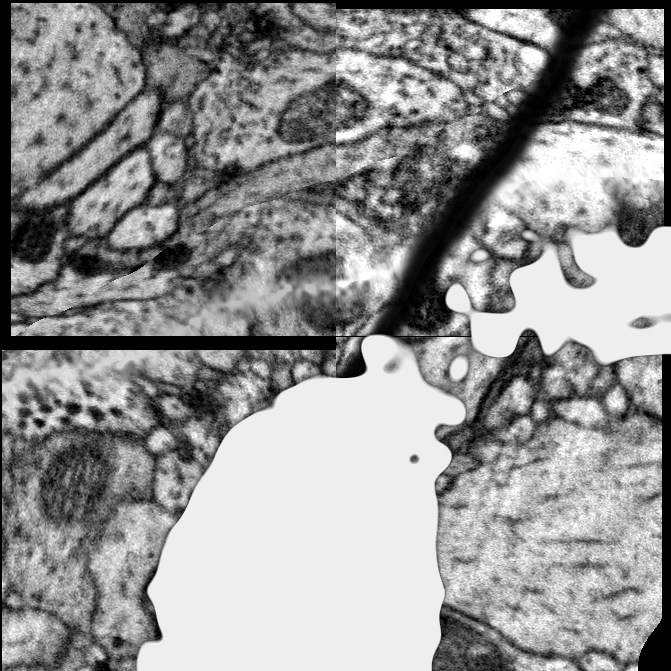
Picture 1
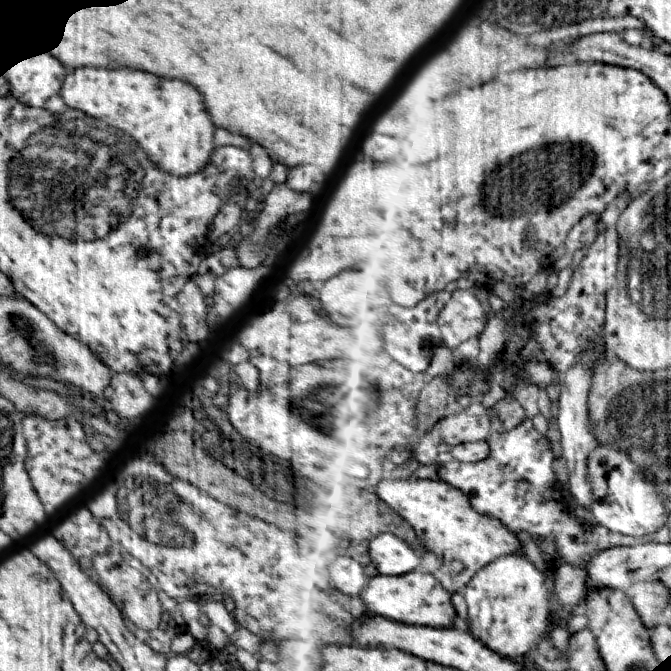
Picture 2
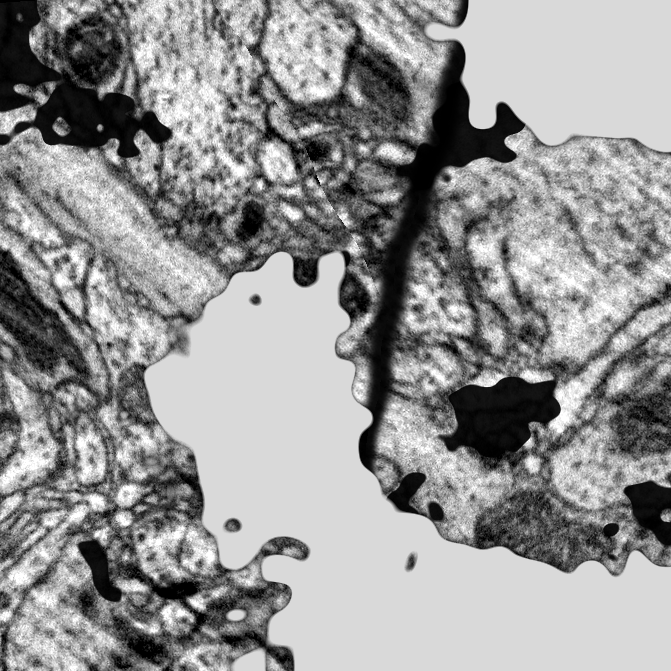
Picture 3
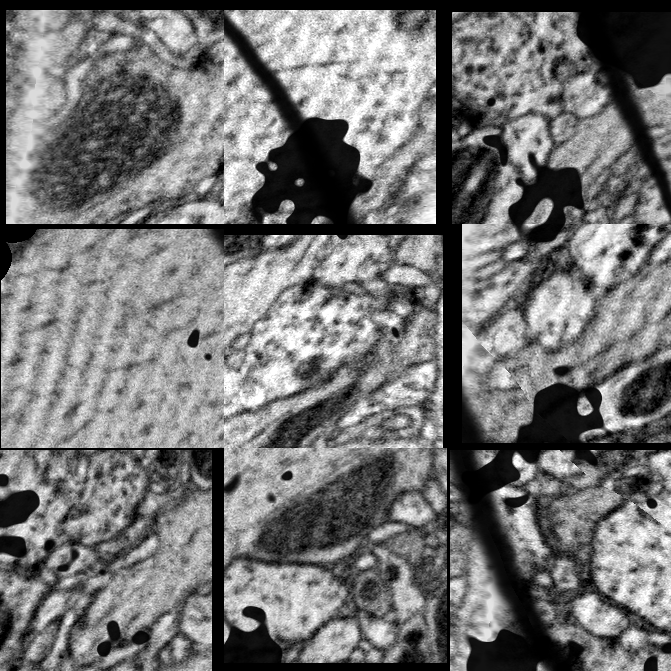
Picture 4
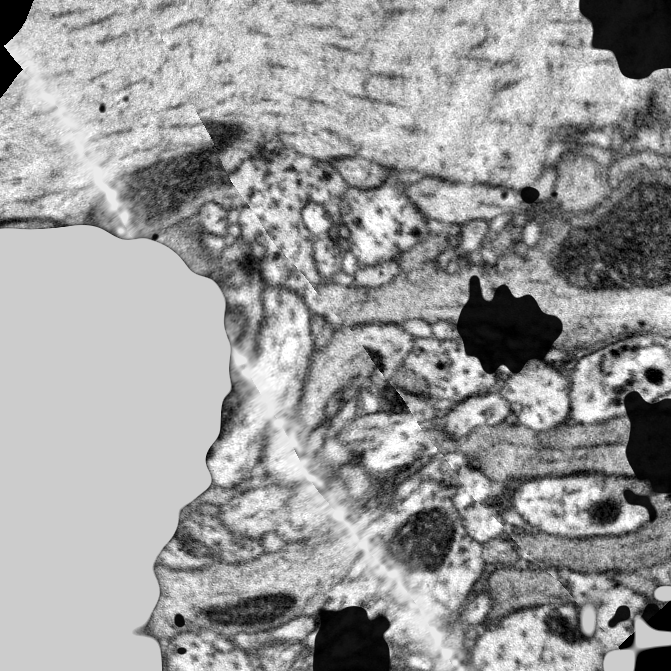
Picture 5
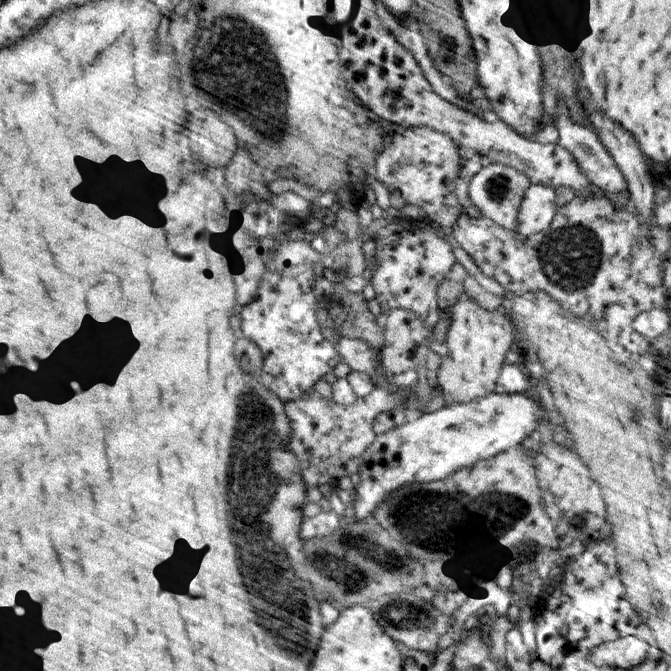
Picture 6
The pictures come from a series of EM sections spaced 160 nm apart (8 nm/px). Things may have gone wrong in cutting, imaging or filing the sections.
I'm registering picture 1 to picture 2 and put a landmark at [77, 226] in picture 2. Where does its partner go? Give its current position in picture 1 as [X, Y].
[656, 201]

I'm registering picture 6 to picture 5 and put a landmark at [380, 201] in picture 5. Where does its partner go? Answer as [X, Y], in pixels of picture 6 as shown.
[265, 341]

